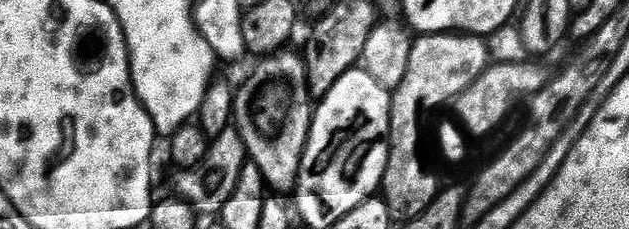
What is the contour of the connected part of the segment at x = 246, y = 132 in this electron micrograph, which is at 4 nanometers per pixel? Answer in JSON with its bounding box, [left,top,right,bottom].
[231,52,315,195]

